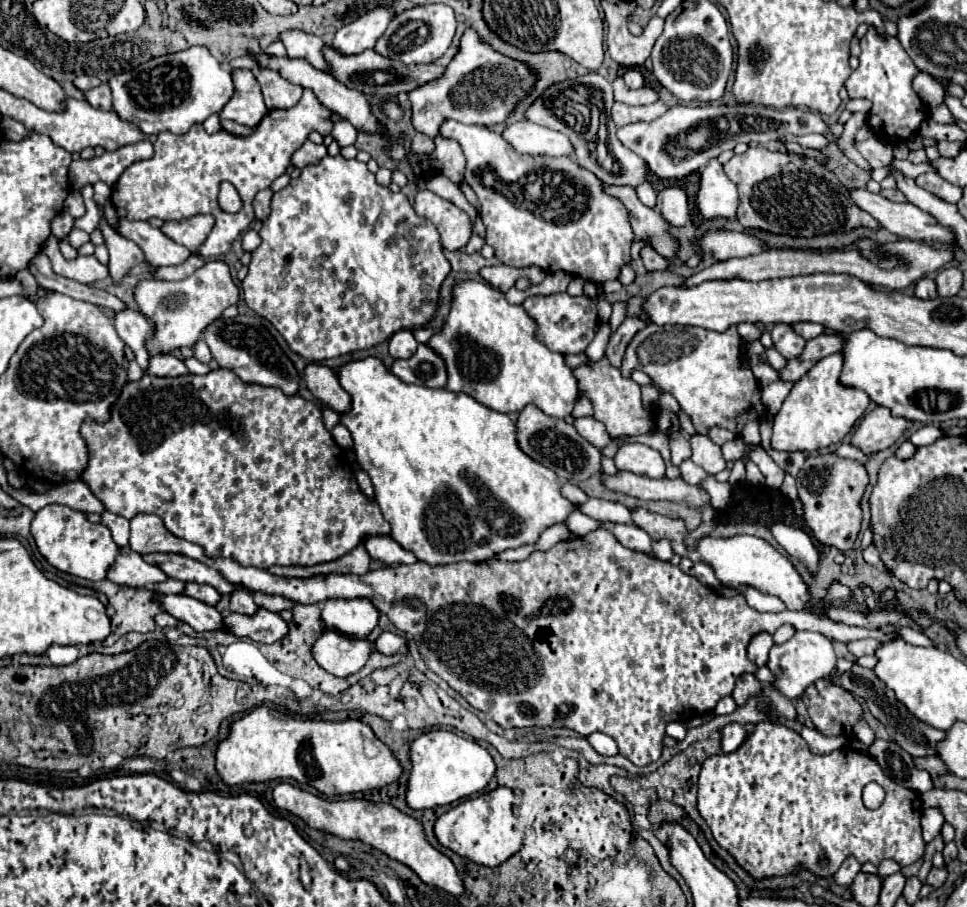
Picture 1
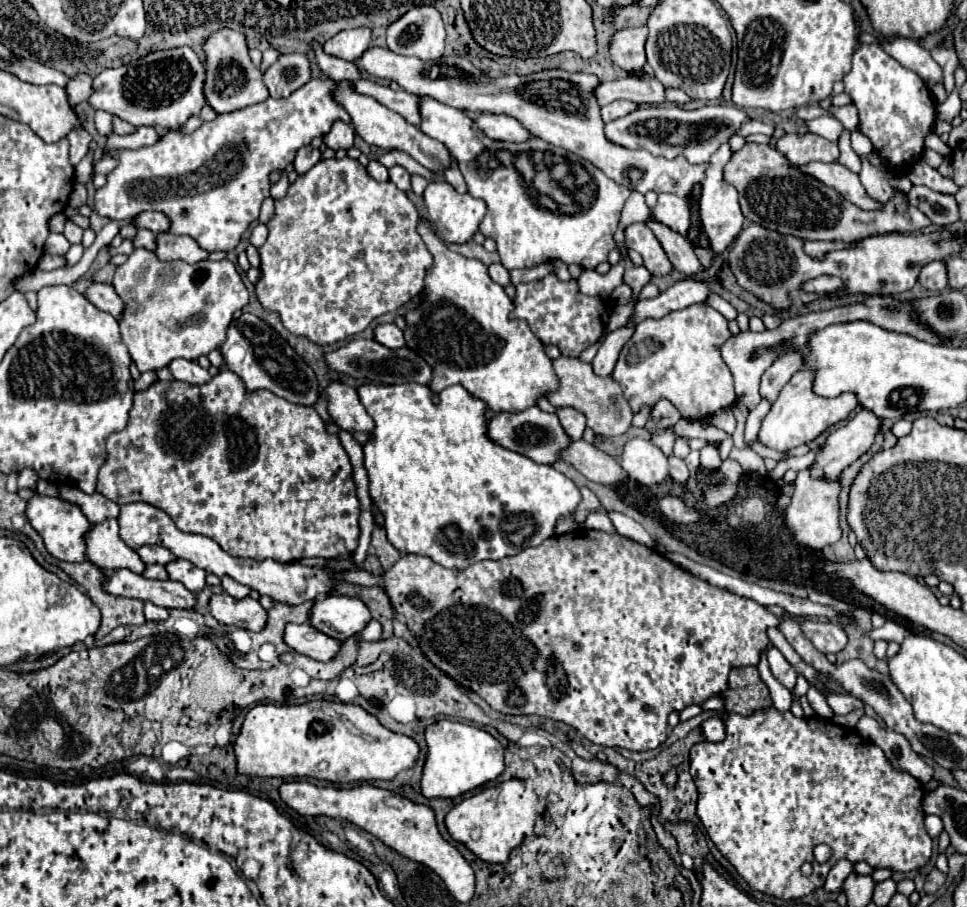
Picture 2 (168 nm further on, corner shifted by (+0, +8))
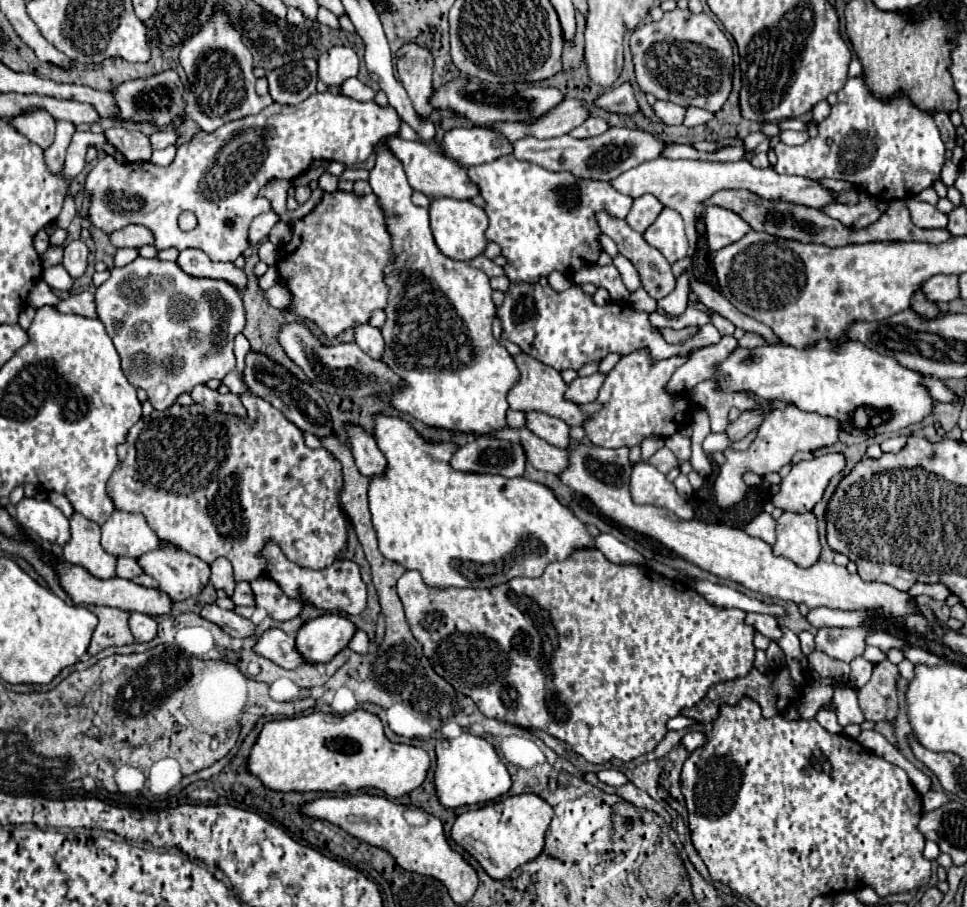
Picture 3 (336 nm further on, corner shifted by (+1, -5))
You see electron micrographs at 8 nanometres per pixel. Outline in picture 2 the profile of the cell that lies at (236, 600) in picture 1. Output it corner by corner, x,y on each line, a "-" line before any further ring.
221,576
221,586
223,586
223,590
225,590
229,596
233,596
233,598
237,598
237,600
241,600
241,598
245,598
245,596
249,594
249,588
245,588
243,584
235,582
235,580
229,578
229,576

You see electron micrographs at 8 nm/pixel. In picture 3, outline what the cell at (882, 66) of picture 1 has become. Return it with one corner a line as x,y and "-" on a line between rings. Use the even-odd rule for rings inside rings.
864,75
850,77
844,89
838,91
838,105
834,105
832,113
822,123
818,123
818,131
820,135
816,139
810,139
808,143
798,147
778,143
774,147
778,157
774,171
812,179
846,179
854,185
860,185
864,191
868,191
872,197
880,201
892,201
892,199
910,199
922,189
932,187
932,183
940,177
940,169
944,165
946,147
940,139
932,115
912,105
912,99
904,93
894,93
892,97
884,99
874,97
864,81
-
828,137
832,137
832,145
826,147

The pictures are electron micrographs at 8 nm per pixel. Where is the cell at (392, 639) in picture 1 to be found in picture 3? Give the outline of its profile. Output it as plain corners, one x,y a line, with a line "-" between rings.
356,631
356,635
352,637
352,641
348,643
348,647
352,649
352,651
356,651
356,653
368,653
368,645
370,645
370,639
368,639
368,635
364,633
364,631

